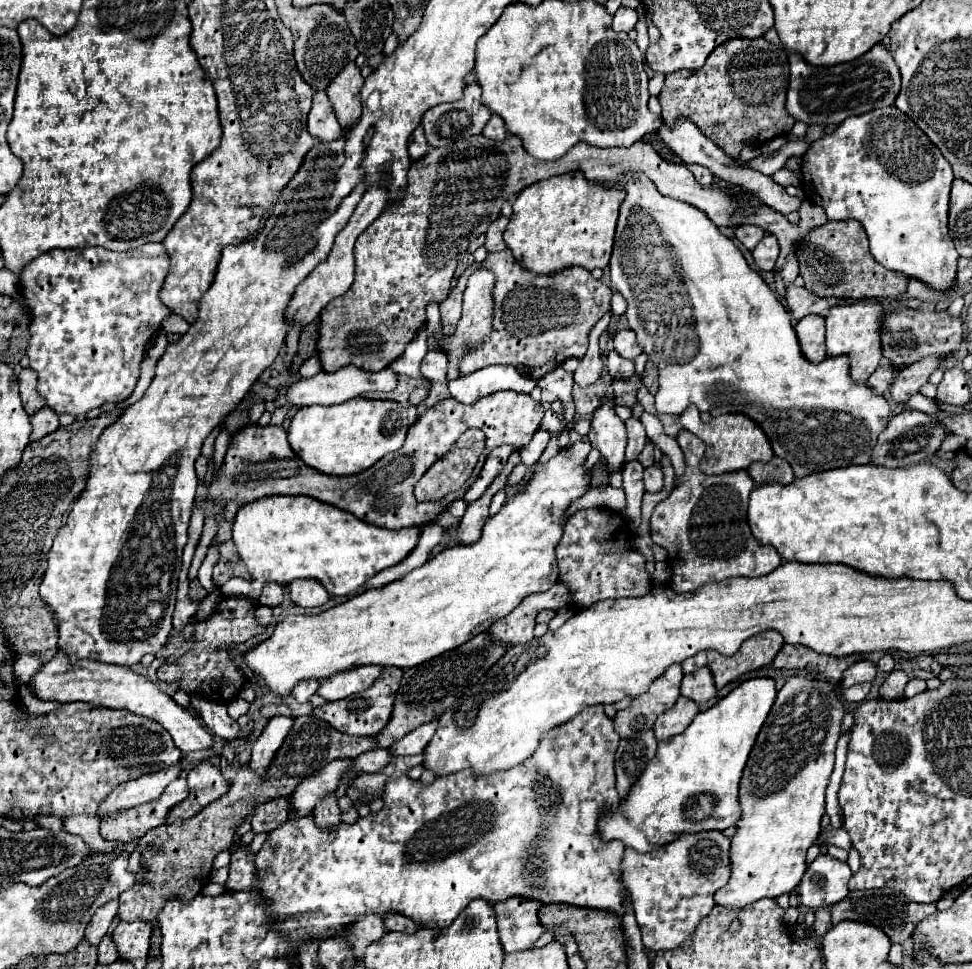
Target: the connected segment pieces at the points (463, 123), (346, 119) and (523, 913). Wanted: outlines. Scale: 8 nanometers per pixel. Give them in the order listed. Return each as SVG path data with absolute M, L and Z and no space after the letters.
M473 83L465 87L463 99L429 109L423 115L423 129L431 147L443 147L457 139L479 135L489 119L491 111L481 103L481 89Z
M355 63L347 65L339 73L339 77L335 77L335 81L331 81L331 85L327 87L329 101L333 103L337 119L343 129L353 127L361 117L361 97L359 97L361 87L363 77Z
M511 897L495 905L499 937L505 953L525 951L543 935L543 927L537 915L539 909L539 901L529 901L521 897Z

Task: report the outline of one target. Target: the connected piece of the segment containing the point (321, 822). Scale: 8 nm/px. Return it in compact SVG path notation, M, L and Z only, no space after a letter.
M331 795L331 797L323 797L323 801L319 801L319 805L315 805L313 809L313 817L315 817L315 823L319 827L327 827L327 829L333 829L335 825L339 825L339 805L337 805L337 797Z

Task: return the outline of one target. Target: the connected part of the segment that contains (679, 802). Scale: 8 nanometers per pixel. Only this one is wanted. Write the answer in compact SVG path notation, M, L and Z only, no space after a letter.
M749 679L717 705L701 711L681 735L661 741L657 757L647 763L631 793L599 817L601 839L619 839L626 847L646 853L671 843L671 835L733 827L741 813L737 801L739 779L775 695L773 679Z

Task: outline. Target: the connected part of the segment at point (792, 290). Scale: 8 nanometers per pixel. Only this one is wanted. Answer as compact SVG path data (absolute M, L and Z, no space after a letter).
M791 285L785 293L785 299L787 299L787 307L789 307L789 313L795 321L803 319L805 315L821 315L821 317L827 317L829 313L829 307L833 305L843 305L843 303L849 303L849 301L843 301L843 299L837 299L837 297L829 297L829 299L821 299L817 295L813 295L811 291L807 291L805 287L795 287Z

